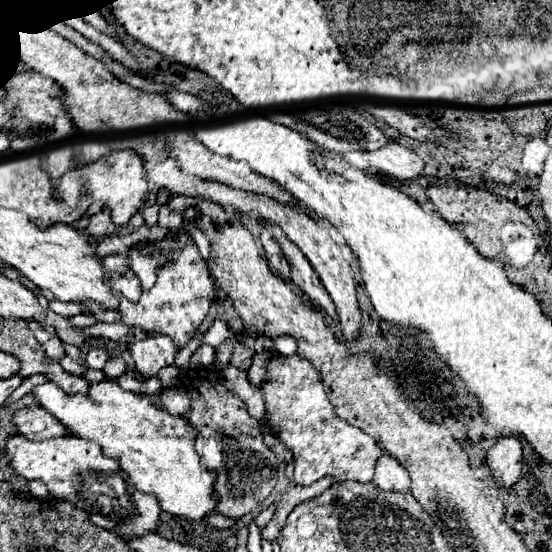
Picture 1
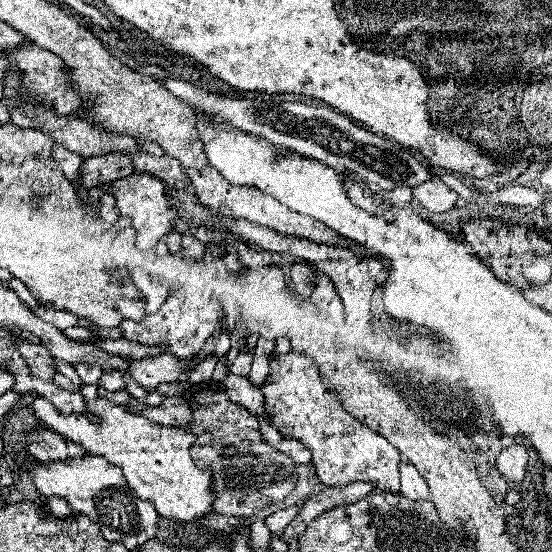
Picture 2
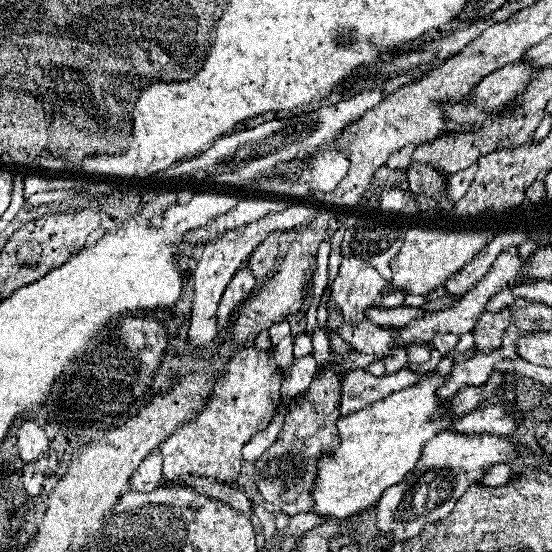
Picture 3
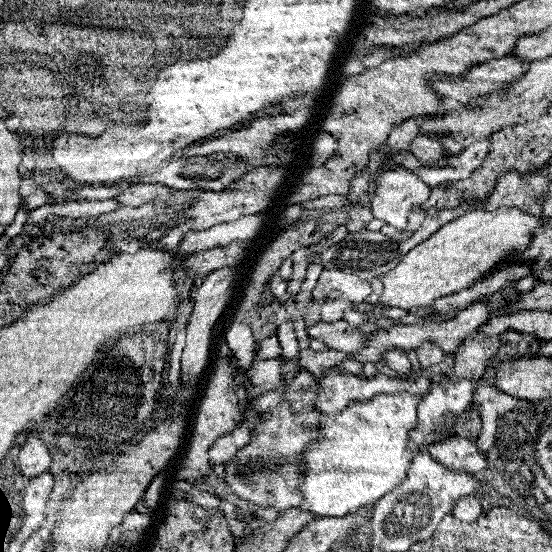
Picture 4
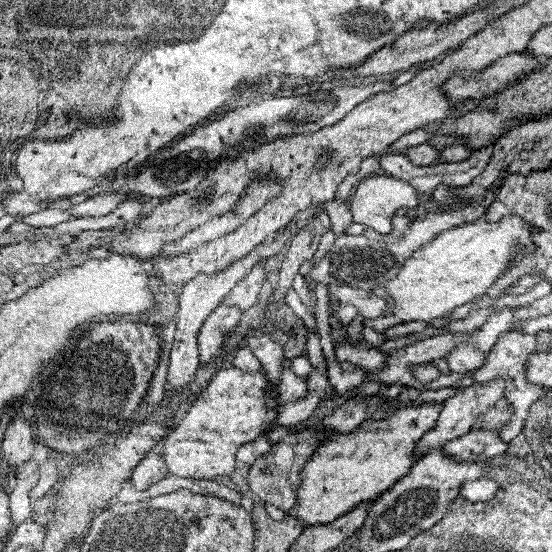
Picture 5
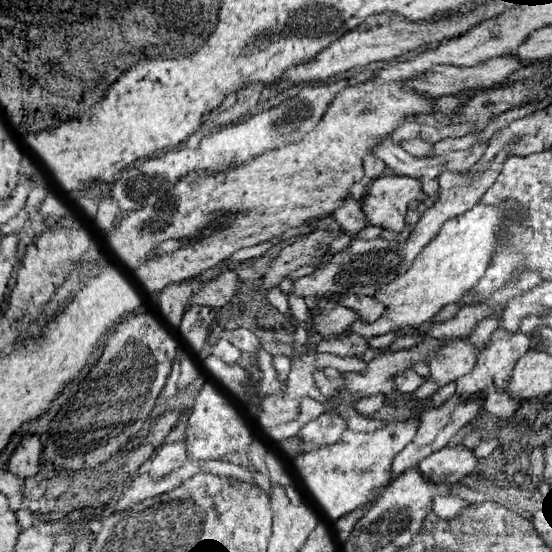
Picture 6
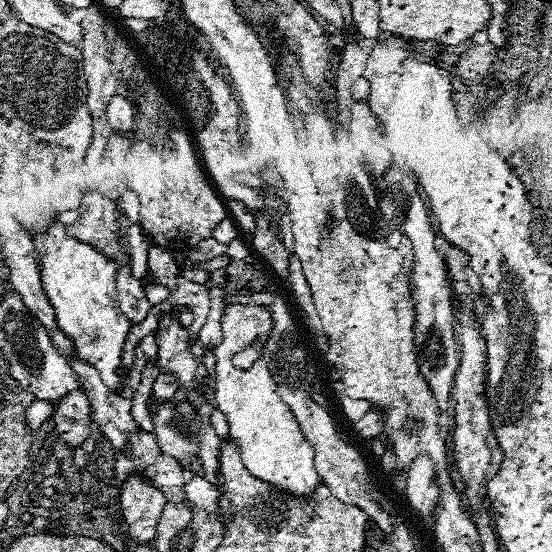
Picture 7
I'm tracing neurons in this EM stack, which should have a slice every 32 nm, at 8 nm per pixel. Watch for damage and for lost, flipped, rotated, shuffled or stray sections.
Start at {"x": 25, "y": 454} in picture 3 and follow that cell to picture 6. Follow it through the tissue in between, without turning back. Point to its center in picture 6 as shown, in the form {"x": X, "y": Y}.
{"x": 24, "y": 461}

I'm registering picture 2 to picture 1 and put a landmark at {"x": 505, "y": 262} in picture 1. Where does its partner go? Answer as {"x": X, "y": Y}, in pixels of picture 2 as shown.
{"x": 525, "y": 283}

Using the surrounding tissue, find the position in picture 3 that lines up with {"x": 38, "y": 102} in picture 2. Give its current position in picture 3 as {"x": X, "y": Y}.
{"x": 504, "y": 120}

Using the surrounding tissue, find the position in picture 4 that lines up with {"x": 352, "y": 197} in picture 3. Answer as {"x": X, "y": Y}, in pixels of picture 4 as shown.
{"x": 349, "y": 176}

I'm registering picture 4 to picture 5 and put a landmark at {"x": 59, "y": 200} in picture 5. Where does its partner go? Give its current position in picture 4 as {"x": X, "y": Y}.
{"x": 97, "y": 189}

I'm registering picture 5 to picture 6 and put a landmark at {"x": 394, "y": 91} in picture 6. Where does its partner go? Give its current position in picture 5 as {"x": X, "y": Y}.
{"x": 420, "y": 95}

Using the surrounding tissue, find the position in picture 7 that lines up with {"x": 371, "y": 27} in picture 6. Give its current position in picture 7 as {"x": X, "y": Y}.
{"x": 489, "y": 448}

